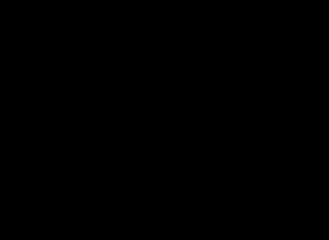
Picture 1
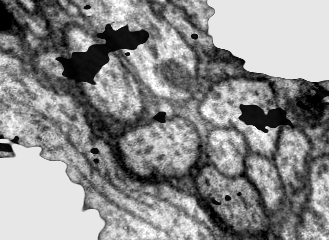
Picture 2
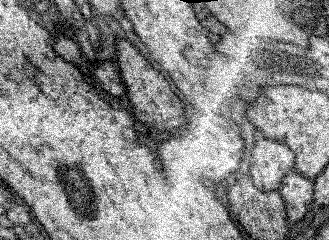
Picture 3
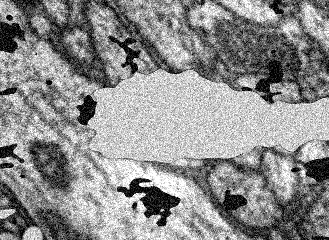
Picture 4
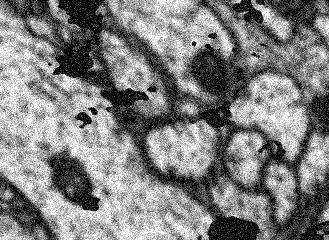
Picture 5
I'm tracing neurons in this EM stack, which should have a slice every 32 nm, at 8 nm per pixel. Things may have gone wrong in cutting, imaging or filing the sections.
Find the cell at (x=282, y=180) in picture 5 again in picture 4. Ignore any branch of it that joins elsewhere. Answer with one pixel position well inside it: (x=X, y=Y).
(x=282, y=175)

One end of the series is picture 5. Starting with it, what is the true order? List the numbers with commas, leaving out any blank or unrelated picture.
5, 2, 3, 4

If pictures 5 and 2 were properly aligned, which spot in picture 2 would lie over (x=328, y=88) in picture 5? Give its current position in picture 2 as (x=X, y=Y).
(x=300, y=87)

